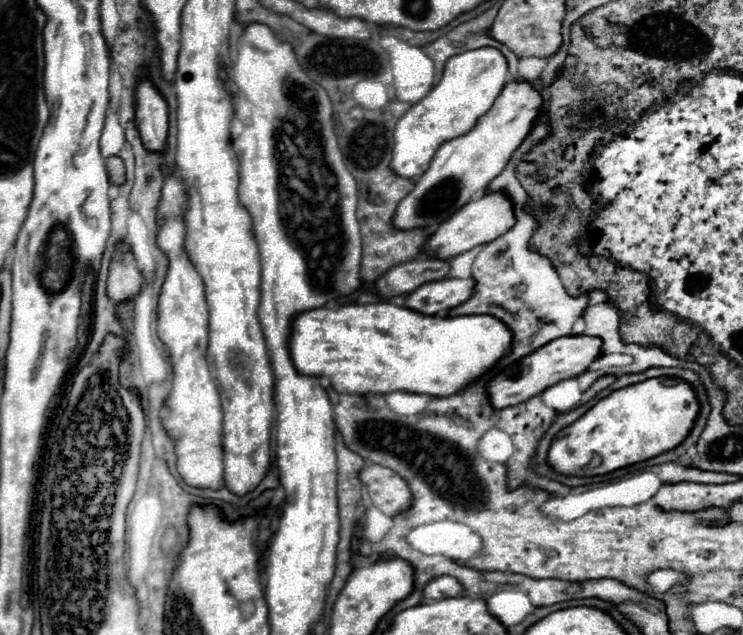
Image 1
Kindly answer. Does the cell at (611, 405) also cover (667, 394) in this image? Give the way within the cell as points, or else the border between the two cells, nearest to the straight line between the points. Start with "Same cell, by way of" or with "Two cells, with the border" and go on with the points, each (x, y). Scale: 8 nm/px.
Same cell, by way of (623, 396), (657, 394)

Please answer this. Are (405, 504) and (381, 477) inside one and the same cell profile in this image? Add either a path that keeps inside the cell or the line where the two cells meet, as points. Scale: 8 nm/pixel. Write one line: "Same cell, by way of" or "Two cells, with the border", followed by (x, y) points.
Same cell, by way of (391, 491)

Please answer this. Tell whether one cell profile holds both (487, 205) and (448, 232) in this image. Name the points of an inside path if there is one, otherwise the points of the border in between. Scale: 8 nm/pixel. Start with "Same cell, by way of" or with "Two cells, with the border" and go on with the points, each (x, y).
Same cell, by way of (456, 221)

